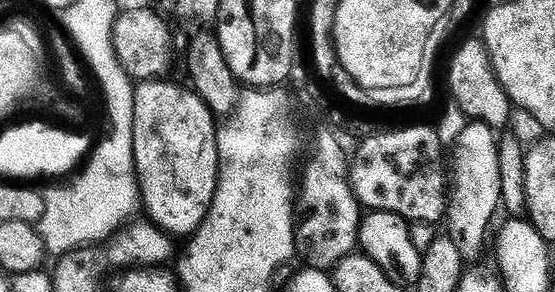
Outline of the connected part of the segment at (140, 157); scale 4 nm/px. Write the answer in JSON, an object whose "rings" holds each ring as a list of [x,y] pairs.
{"rings":[[[141,81],[136,84],[133,96],[135,97],[135,117],[133,118],[133,163],[137,167],[137,186],[139,188],[139,199],[149,210],[148,218],[156,223],[162,231],[170,236],[178,237],[177,235],[185,235],[184,237],[192,236],[194,231],[197,231],[203,225],[203,221],[207,217],[207,213],[213,204],[213,198],[217,192],[217,173],[221,169],[219,161],[219,153],[217,152],[217,132],[219,123],[216,123],[214,112],[211,110],[208,103],[201,98],[200,95],[190,91],[183,91],[179,87],[175,87],[171,83],[161,83],[165,81]]]}

